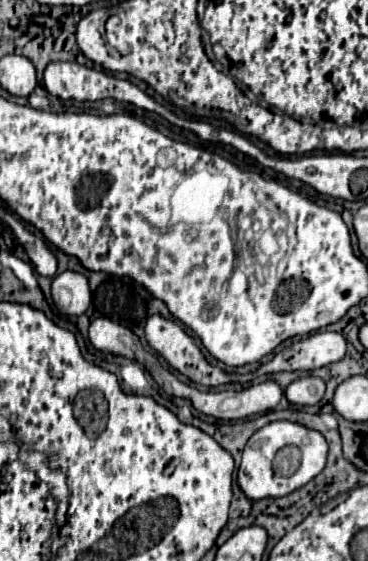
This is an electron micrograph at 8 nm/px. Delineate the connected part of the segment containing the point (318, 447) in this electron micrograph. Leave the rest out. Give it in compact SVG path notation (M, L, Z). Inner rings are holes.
M277 420L277 422L269 422L267 426L259 428L247 442L245 450L243 450L243 460L239 466L239 474L237 474L237 482L241 486L241 490L245 492L247 498L251 500L261 500L261 498L279 498L279 496L287 496L293 490L305 486L307 482L311 482L323 468L325 468L325 460L327 460L327 450L329 444L325 440L325 436L313 428L307 428L303 424L297 422L289 422L289 420ZM293 444L299 446L303 452L301 458L301 466L295 474L291 476L277 476L273 472L273 456L279 448Z

